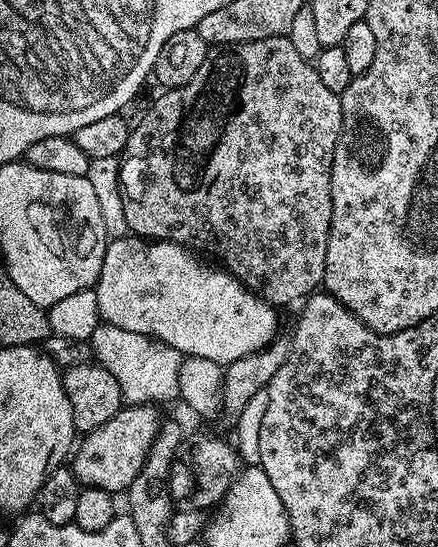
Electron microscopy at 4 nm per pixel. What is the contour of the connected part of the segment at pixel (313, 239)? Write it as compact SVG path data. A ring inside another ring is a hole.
M284 36L284 37L282 37L282 38L266 38L266 39L265 39L265 40L253 40L253 41L252 41L252 42L238 42L238 43L237 43L237 44L233 44L233 45L232 45L232 46L216 46L216 47L214 47L214 48L211 48L211 49L208 49L208 52L207 52L207 55L206 55L206 56L205 56L205 64L201 64L201 68L197 68L197 76L193 76L193 80L189 80L189 84L185 84L185 85L184 85L184 86L179 86L179 87L177 87L177 88L176 88L176 90L169 90L169 89L164 89L164 90L163 90L163 91L162 91L162 93L163 93L163 95L161 95L161 96L160 96L160 98L159 98L159 99L157 99L157 100L156 100L156 102L155 102L155 103L153 103L153 104L152 104L152 106L151 106L151 107L149 107L149 108L148 108L148 110L147 110L147 115L145 115L145 116L144 116L144 118L143 118L143 119L141 119L141 120L140 120L140 122L139 122L139 123L137 123L137 124L136 124L136 123L134 123L134 126L133 126L133 129L132 129L132 131L131 131L131 135L130 135L130 136L129 136L129 140L128 140L128 141L127 141L127 146L126 146L126 148L124 148L124 150L123 150L123 153L122 153L122 155L121 155L121 161L120 161L120 164L119 164L119 166L120 166L120 188L121 188L121 190L122 190L122 195L123 195L123 215L122 215L122 217L121 217L121 218L122 218L122 221L123 221L123 222L125 222L125 221L127 221L127 226L128 226L128 228L129 228L129 229L131 229L131 231L130 231L130 233L131 233L131 234L132 234L132 235L135 235L135 236L138 236L138 237L141 237L141 238L145 238L145 239L148 239L148 240L154 240L154 241L157 241L157 242L176 242L176 244L178 244L178 245L179 245L179 246L185 246L185 247L187 247L187 249L188 249L188 250L190 250L190 251L192 251L192 252L198 252L198 253L199 253L199 254L200 254L200 255L203 255L203 254L212 254L212 256L213 256L213 257L215 257L215 258L220 258L220 260L221 260L221 261L223 261L223 262L224 262L224 263L223 263L223 262L220 262L220 263L222 263L222 265L223 265L223 266L224 266L224 267L225 267L225 269L226 269L226 271L227 271L227 273L228 273L228 274L231 274L231 275L232 275L232 276L234 276L234 277L235 277L235 278L237 278L237 279L239 279L239 281L240 281L240 282L242 282L242 283L243 283L243 285L244 285L244 286L246 286L246 287L247 287L247 289L249 289L249 290L251 290L251 291L252 291L252 292L253 292L253 293L254 293L254 294L258 294L258 295L259 295L259 297L261 297L261 298L264 298L264 300L265 300L265 301L266 301L266 302L270 302L270 303L271 303L271 305L272 305L272 306L274 306L274 307L276 307L276 308L282 308L282 306L287 306L287 305L289 305L289 304L290 304L290 302L296 302L296 304L299 304L299 303L302 303L302 302L303 302L303 301L304 301L304 300L306 300L306 299L308 299L308 298L310 298L310 297L311 297L311 295L312 295L312 294L314 294L314 293L316 293L316 291L318 291L318 290L319 290L319 289L320 289L320 287L322 287L322 286L323 286L323 277L324 277L324 276L325 276L325 252L326 252L326 251L327 251L327 245L328 245L328 244L329 244L329 228L330 228L330 227L331 227L331 217L332 217L332 216L333 216L333 200L332 200L332 199L331 199L331 162L332 162L332 160L333 160L333 159L334 159L334 158L335 158L335 146L336 146L336 145L337 145L337 144L338 144L338 142L339 142L339 134L340 134L340 133L341 133L341 132L342 132L342 131L343 131L343 103L342 103L342 101L341 101L341 98L340 98L340 95L337 95L337 94L334 94L334 93L333 93L333 92L329 92L329 88L325 88L325 83L323 83L323 81L322 81L322 80L321 80L321 76L317 76L317 72L316 72L316 71L315 71L315 68L314 68L314 65L312 65L312 63L311 63L311 62L310 62L310 61L309 61L309 60L308 60L308 59L307 59L307 58L306 58L306 57L305 57L305 56L301 56L301 52L297 52L297 48L293 48L293 44L292 44L292 43L291 43L291 42L290 42L290 41L289 41L289 39L287 39L287 38L286 38L286 37L285 37L285 36Z

